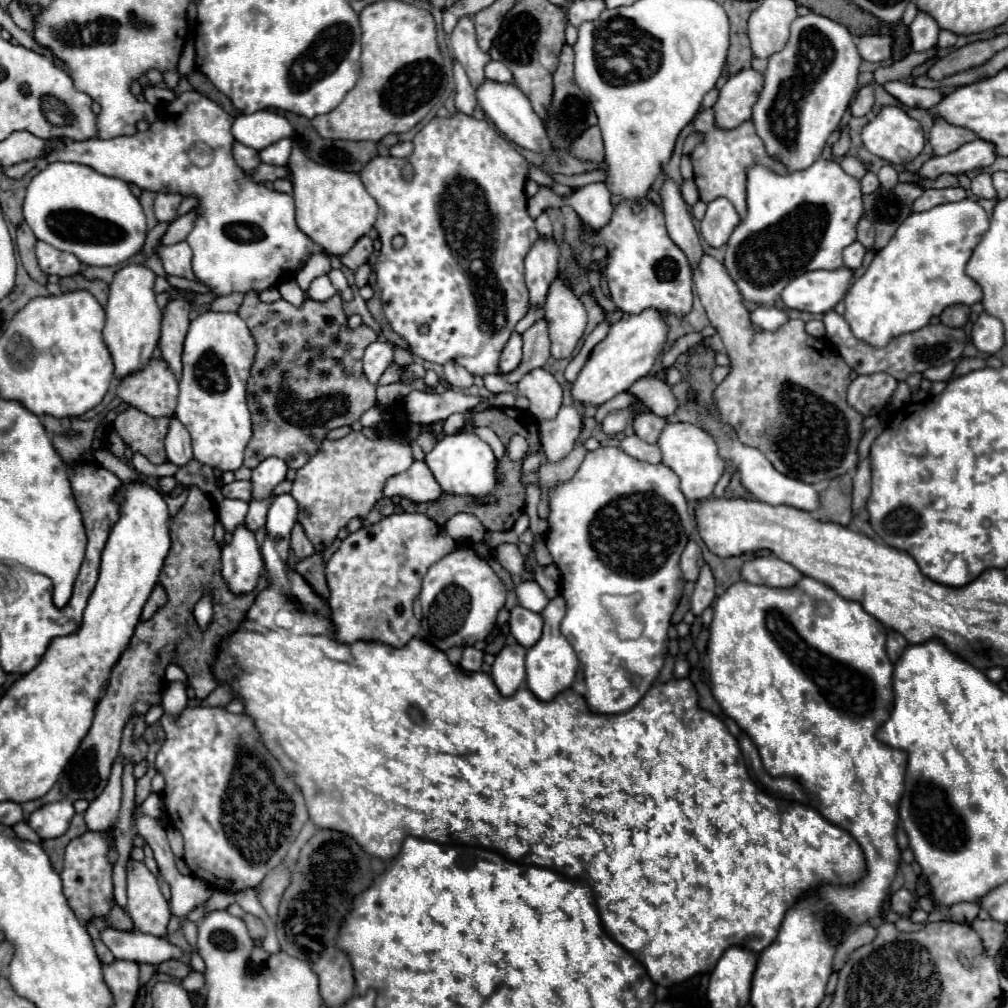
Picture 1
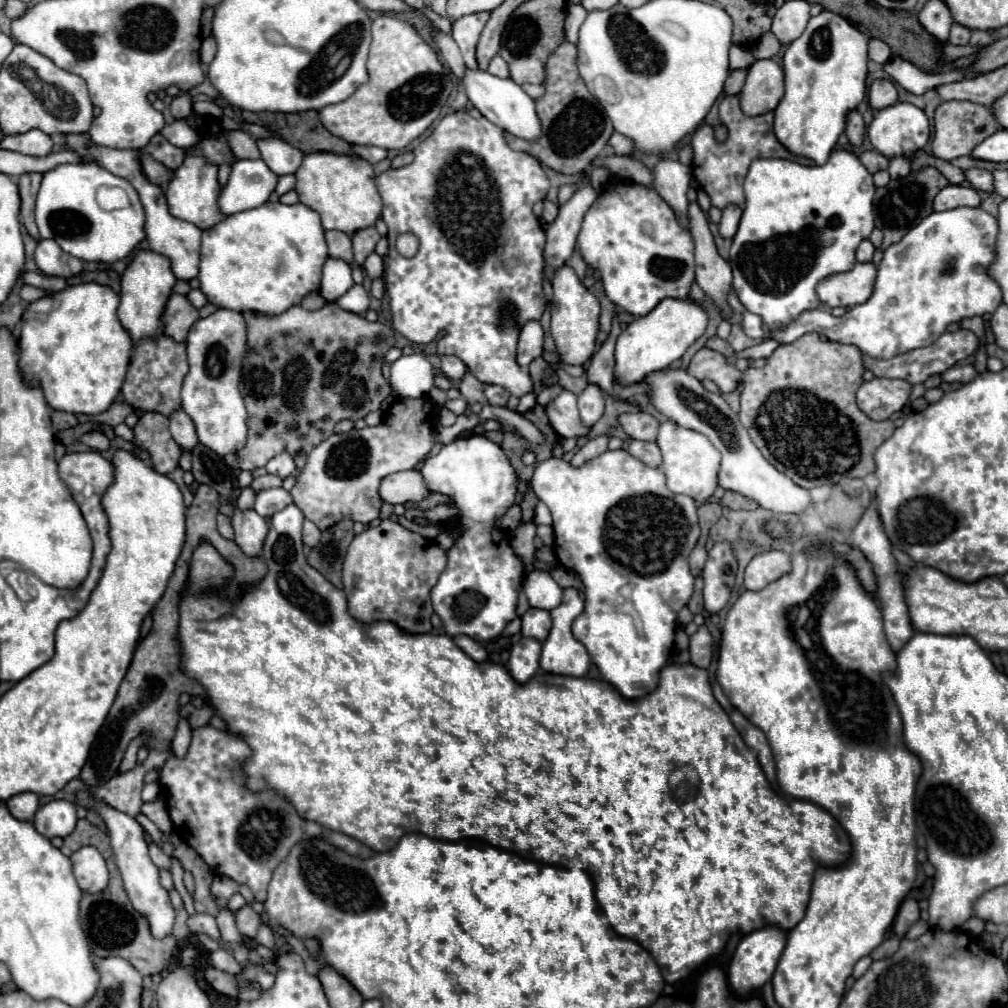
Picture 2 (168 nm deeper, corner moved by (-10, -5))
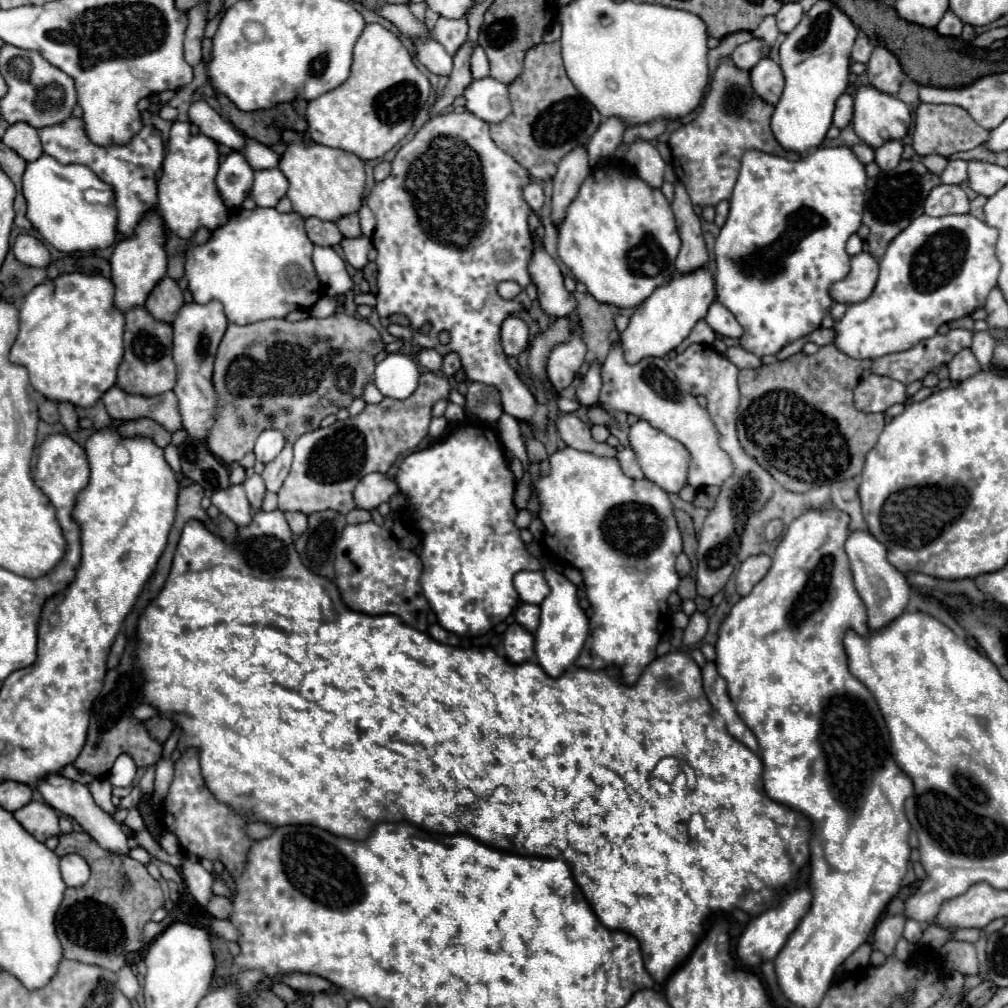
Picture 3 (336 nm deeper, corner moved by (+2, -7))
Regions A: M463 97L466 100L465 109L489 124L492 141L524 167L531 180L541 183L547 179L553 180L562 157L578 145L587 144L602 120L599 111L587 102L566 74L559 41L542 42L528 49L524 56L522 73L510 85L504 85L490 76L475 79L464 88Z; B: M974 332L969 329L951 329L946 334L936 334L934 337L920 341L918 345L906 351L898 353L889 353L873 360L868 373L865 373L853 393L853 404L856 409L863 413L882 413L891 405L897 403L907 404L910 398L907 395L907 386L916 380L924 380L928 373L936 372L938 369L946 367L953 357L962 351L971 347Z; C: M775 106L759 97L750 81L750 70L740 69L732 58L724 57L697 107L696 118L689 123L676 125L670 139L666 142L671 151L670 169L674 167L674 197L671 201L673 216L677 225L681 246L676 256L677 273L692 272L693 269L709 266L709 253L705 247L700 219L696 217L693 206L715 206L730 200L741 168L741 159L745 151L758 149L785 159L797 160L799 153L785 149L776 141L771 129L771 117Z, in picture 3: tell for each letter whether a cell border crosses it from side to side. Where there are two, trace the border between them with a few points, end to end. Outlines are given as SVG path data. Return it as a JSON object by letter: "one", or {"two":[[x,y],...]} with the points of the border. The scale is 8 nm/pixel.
{"A":{"two":[[507,85],[511,111],[498,122],[491,122],[489,124]]},"B":{"two":[[868,372],[871,371],[895,378],[906,386]]},"C":{"two":[[674,179],[676,178],[683,185],[693,205]]}}

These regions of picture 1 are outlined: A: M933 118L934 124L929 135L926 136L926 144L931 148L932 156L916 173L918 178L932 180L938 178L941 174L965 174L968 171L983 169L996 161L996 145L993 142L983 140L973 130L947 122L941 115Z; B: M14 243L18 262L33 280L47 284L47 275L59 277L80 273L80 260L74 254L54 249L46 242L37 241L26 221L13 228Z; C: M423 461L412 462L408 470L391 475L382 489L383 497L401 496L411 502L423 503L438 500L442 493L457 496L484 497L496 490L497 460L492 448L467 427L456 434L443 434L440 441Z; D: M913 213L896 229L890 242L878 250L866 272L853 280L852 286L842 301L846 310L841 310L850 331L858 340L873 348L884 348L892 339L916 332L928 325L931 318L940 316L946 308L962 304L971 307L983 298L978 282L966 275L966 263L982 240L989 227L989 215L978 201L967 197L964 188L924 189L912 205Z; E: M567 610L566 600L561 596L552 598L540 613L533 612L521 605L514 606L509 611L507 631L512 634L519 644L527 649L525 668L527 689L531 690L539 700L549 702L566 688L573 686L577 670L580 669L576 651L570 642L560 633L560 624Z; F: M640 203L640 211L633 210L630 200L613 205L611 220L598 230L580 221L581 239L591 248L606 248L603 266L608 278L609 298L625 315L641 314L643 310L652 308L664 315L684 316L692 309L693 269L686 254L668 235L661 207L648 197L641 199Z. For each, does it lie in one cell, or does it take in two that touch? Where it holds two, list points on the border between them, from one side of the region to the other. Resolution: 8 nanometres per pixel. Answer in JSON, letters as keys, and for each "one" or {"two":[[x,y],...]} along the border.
{"A":{"two":[[978,137],[962,143],[957,148],[943,155],[932,154]]},"B":{"two":[[37,241],[34,244],[34,257],[38,267],[46,275]]},"C":{"two":[[424,461],[433,477],[443,492]]},"D":{"two":[[967,197],[959,201],[942,203],[923,211],[913,212]]},"E":{"two":[[538,613],[542,619],[541,636],[530,647],[526,648]]},"F":"one"}

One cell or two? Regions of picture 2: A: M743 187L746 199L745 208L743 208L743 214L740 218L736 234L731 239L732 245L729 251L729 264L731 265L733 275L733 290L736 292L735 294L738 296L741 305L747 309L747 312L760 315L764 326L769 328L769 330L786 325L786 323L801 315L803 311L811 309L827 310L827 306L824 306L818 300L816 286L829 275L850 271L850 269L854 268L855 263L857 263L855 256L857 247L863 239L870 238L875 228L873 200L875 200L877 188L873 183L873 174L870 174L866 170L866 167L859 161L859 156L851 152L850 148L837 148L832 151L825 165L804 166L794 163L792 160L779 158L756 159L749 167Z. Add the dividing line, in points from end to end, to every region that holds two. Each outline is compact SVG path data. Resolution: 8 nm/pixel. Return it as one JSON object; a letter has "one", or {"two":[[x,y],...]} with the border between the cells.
{"A":"one"}

